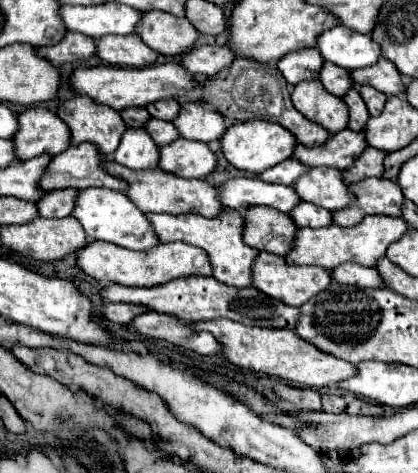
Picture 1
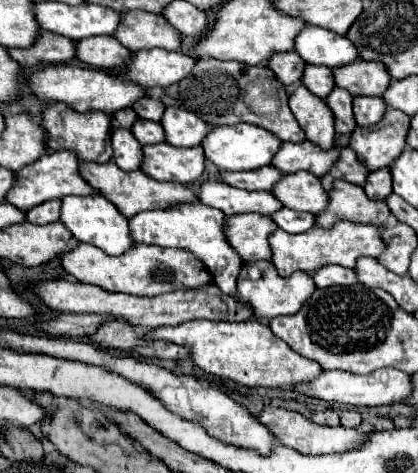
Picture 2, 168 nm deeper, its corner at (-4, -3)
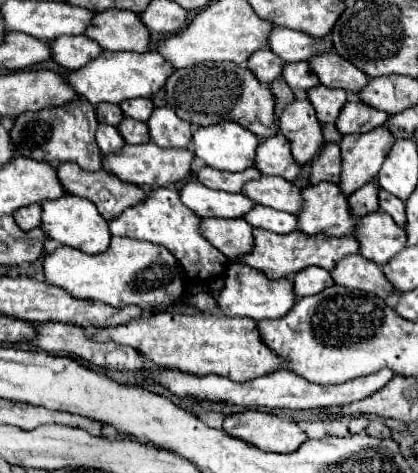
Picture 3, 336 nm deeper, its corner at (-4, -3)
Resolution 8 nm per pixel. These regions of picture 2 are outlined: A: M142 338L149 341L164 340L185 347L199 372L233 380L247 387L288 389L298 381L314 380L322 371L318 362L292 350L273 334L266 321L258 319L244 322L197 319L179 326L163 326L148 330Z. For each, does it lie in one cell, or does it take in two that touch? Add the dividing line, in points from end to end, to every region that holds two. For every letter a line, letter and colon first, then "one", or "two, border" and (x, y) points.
A: one

